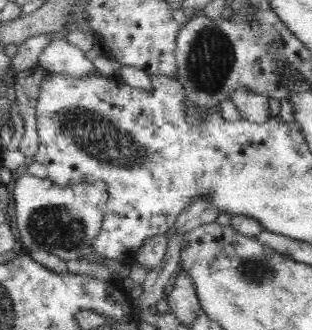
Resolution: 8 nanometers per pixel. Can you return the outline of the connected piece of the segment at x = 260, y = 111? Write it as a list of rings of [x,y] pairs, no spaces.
[[[237,87],[231,91],[229,99],[236,105],[243,120],[263,123],[269,119],[269,101],[266,95],[259,95],[246,87]]]

